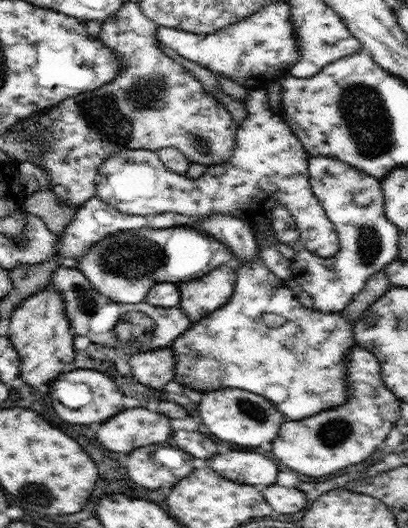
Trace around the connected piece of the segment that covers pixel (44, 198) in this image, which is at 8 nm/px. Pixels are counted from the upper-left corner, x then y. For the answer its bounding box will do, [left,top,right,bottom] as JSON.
[23,187,77,239]

